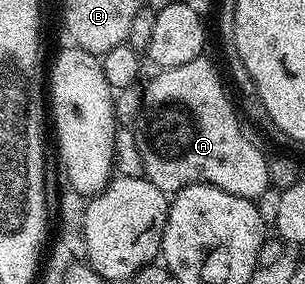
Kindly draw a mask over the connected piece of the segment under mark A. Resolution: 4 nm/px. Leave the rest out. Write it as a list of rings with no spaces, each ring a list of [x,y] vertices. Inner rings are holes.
[[[200,56],[189,60],[189,64],[181,64],[168,70],[160,69],[156,74],[159,75],[143,90],[143,113],[135,130],[137,152],[141,154],[143,165],[143,177],[148,178],[168,196],[178,194],[194,182],[204,182],[233,196],[259,200],[271,186],[267,167],[268,155],[262,154],[243,135],[243,130],[239,127],[239,118],[227,99],[227,90],[223,87],[214,64],[207,56]]]

